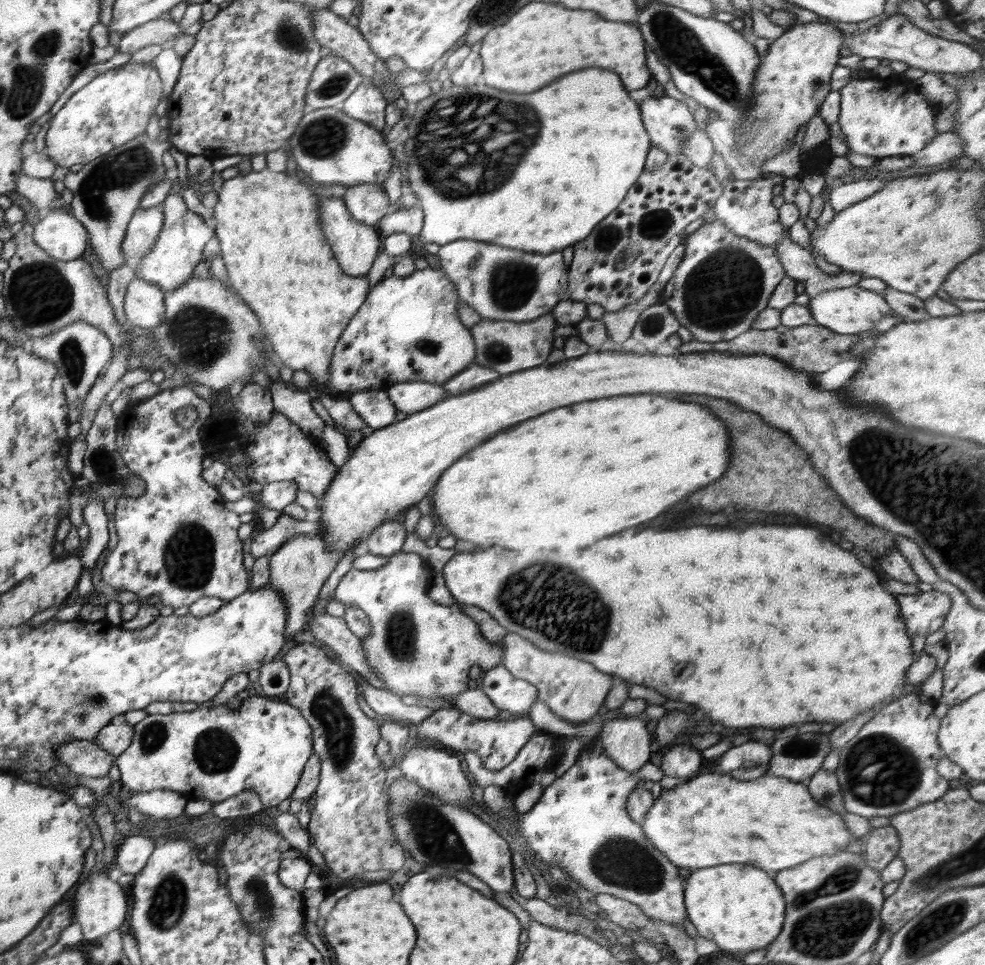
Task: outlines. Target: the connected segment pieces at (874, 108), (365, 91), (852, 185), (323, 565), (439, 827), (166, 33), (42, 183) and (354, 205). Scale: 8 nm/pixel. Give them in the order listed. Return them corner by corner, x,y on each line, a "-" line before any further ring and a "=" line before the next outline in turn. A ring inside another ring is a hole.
851,79
851,81
843,86
839,91
841,95
841,103
840,103
840,114
839,125
841,126
841,131
844,135
846,135
848,146
850,146
850,150
852,153
856,152
856,154
864,154
866,156
874,156
877,160
886,158
887,156
900,156
900,155
911,155
919,150
922,150
925,146
928,146
933,141
933,138
936,138
936,135
939,134
936,131
936,112
934,112
932,102
928,102
926,98
922,98
922,94
918,94
910,84
896,84
896,86
890,86
888,82
885,82
885,79
=
364,81
342,105
342,110
353,119
367,122
370,126
382,130
385,126
384,110
388,104
381,90
374,84
=
878,177
868,180
856,180
849,183
836,183
830,191
828,198
829,210
840,212
862,199
878,192
886,183
892,181
892,178
880,179
=
294,535
289,538
276,552
269,556
270,581
267,582
274,590
281,594
287,606
287,621
285,642
295,640
300,630
306,630
309,621
308,610
313,608
322,586
330,574
334,572
336,565
342,558
342,552
329,550
325,540
320,536
=
401,777
386,793
390,798
388,813
396,842
424,866
442,866
454,870
466,870
478,876
484,884
501,894
514,889
512,851
505,837
494,831
469,810
444,800
430,797
428,791
418,787
414,781
=
158,17
124,33
117,44
117,50
134,54
150,44
162,45
175,38
179,28
179,23
174,22
172,18
=
22,171
21,178
17,182
18,192
28,198
32,204
52,210
65,210
62,197
54,191
53,180
37,179
31,176
26,176
=
356,184
349,187
343,199
350,214
367,225
377,226
379,220
391,211
388,195
380,184

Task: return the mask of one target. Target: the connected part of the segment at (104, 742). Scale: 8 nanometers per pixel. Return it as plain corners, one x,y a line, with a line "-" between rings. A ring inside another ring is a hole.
116,719
108,723
95,736
94,741
97,745
111,754
118,756
122,754
132,742
134,725
126,723
123,719

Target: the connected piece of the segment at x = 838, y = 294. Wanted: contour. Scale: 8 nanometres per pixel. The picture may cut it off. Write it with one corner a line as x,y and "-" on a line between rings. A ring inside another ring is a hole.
858,287
838,288
809,298
808,310
813,323
824,326
837,334
858,335
872,330
881,318
894,315
882,295

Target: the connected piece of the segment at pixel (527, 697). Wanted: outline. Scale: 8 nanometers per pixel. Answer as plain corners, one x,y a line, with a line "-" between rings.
501,663
485,672
483,693
501,710
512,714
527,713
537,701
537,688
530,682
512,676

